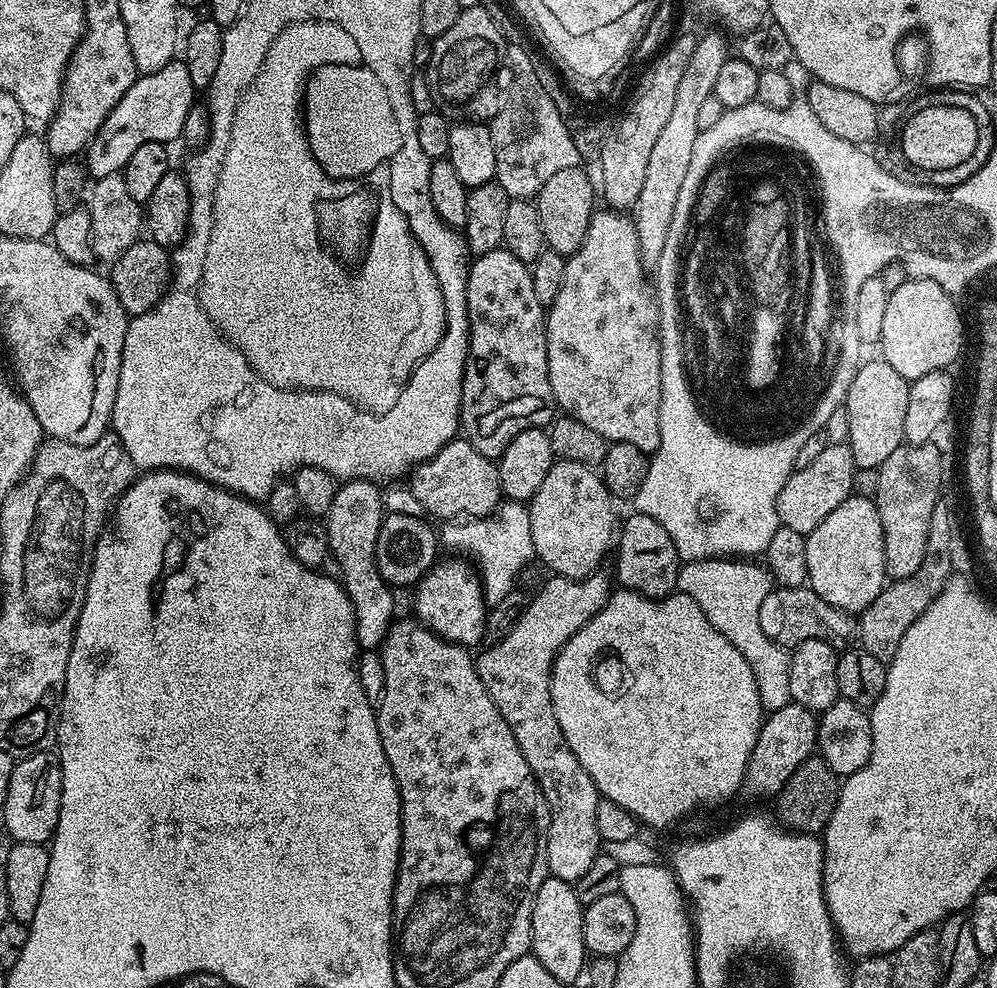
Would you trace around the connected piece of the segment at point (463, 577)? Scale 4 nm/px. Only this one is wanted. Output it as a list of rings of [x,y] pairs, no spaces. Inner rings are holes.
[[[467,559],[444,560],[433,564],[419,584],[415,585],[416,612],[421,624],[454,640],[458,644],[473,646],[484,640],[486,603],[479,572]]]

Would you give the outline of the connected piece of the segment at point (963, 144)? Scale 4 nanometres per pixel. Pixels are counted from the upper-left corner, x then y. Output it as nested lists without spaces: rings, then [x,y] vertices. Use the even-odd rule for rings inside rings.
[[[926,105],[917,107],[917,112],[907,117],[899,129],[900,152],[924,174],[942,172],[958,166],[972,154],[977,145],[978,129],[974,118],[958,106]]]

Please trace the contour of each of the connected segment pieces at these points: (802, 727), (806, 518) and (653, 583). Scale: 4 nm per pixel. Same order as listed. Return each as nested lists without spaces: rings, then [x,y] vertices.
[[[795,702],[782,706],[777,712],[767,713],[744,771],[743,787],[749,788],[756,796],[779,796],[782,786],[790,782],[790,774],[794,774],[794,770],[798,770],[798,766],[817,751],[817,723],[817,713]]]
[[[828,443],[822,454],[814,458],[814,462],[796,468],[782,486],[776,499],[781,525],[790,530],[798,530],[798,534],[807,537],[832,511],[838,510],[838,506],[842,506],[842,502],[846,502],[853,495],[852,479],[856,470],[852,451],[847,444]]]
[[[633,511],[631,515],[632,517],[625,524],[623,521],[618,528],[618,543],[614,548],[615,579],[620,588],[629,588],[631,592],[641,592],[644,596],[671,596],[677,591],[676,579],[682,565],[676,544],[661,524],[654,522],[654,518],[638,511]]]

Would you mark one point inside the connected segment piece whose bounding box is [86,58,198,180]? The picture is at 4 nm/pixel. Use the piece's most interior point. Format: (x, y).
(153, 110)

